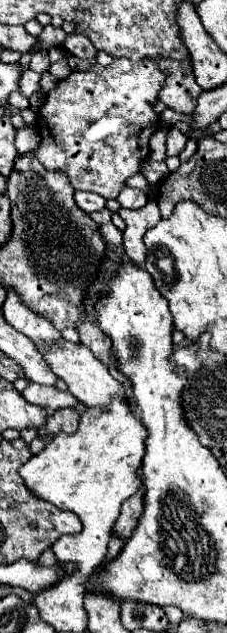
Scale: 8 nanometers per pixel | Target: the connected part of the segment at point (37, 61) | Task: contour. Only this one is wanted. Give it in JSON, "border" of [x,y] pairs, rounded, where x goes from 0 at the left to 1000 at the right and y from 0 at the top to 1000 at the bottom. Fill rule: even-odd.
{"border":[[[145,84],[137,96],[128,96],[128,109],[163,112],[163,115],[198,115],[216,109],[216,90],[207,90],[207,84]]]}

